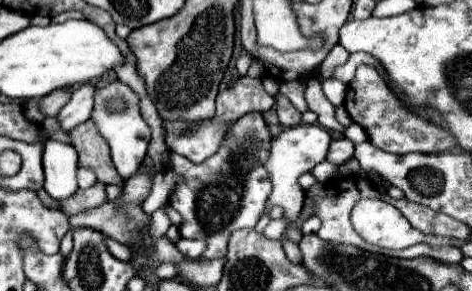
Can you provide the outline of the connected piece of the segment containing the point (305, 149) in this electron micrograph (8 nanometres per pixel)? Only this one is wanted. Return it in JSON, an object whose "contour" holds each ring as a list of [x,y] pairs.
{"contour":[[[305,123],[289,127],[281,135],[277,135],[277,139],[273,139],[271,155],[265,163],[265,167],[271,175],[271,183],[273,183],[273,191],[269,195],[269,201],[271,201],[271,205],[279,205],[285,209],[285,217],[289,219],[289,225],[285,229],[285,237],[289,241],[299,243],[299,239],[301,239],[301,231],[291,227],[291,223],[297,219],[297,215],[303,207],[303,201],[305,201],[305,191],[297,183],[297,179],[299,179],[299,175],[309,173],[317,163],[325,161],[325,155],[329,151],[329,143],[331,143],[331,135],[327,129],[323,129],[321,125],[305,125]]]}

